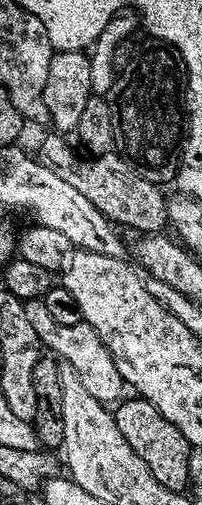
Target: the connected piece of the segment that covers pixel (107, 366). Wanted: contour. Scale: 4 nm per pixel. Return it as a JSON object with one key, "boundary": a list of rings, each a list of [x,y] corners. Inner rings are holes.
{"boundary":[[[40,298],[26,301],[25,307],[29,323],[35,327],[35,336],[39,336],[42,347],[62,363],[70,365],[96,400],[113,404],[122,397],[121,390],[126,389],[125,381],[119,376],[119,368],[115,368],[111,352],[105,347],[103,340],[99,340],[99,332],[95,332],[95,328],[91,328],[84,320],[79,324],[59,324],[59,320],[55,320],[51,312],[47,312],[47,304]]]}

